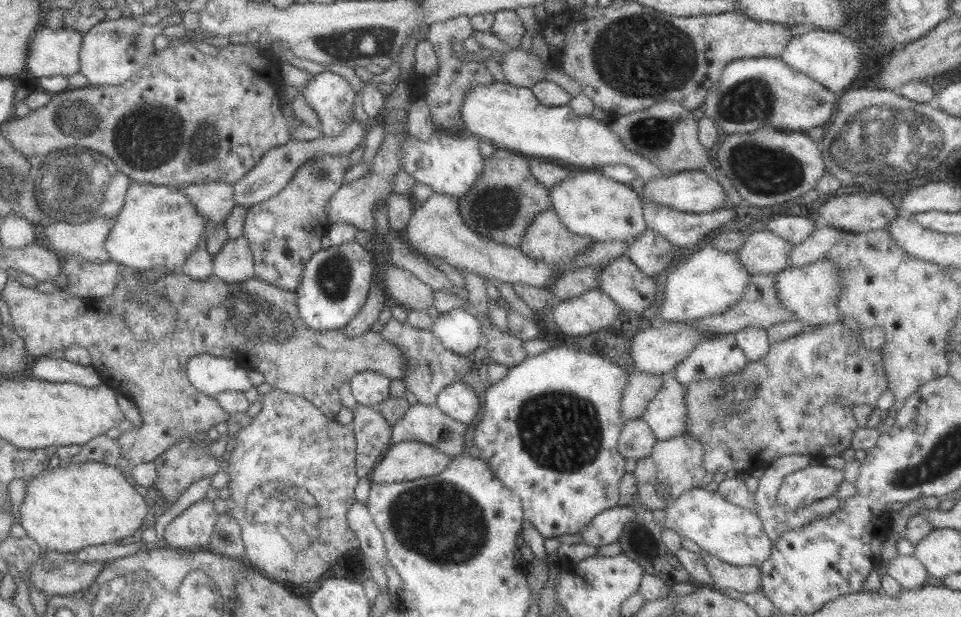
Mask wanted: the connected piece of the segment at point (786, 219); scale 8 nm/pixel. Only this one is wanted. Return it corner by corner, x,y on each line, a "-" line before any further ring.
785,215
777,216
777,218
769,218
769,224
766,224
768,231
774,232
789,242
791,246
800,244
815,229
819,222
811,216

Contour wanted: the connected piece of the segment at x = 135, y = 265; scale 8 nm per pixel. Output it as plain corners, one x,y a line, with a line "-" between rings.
133,182
127,188
123,206
103,243
103,248
105,248
105,254
109,256
109,261
116,262
124,270
156,269
163,273
178,271
185,264
189,255
195,251
203,230
205,230
205,222
206,218
196,211
191,200
181,191
165,186

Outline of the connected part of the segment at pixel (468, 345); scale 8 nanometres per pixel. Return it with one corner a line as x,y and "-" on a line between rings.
454,308
447,312
439,313
439,316
433,319
429,332
433,333
437,340
447,349
455,354
473,355
474,350
479,350
478,345
483,341
482,324
473,312
465,308

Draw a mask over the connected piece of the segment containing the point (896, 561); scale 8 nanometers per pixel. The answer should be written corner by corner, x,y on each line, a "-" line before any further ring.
897,555
890,558
884,565
886,574
903,589
915,590
926,584
928,572
914,556

